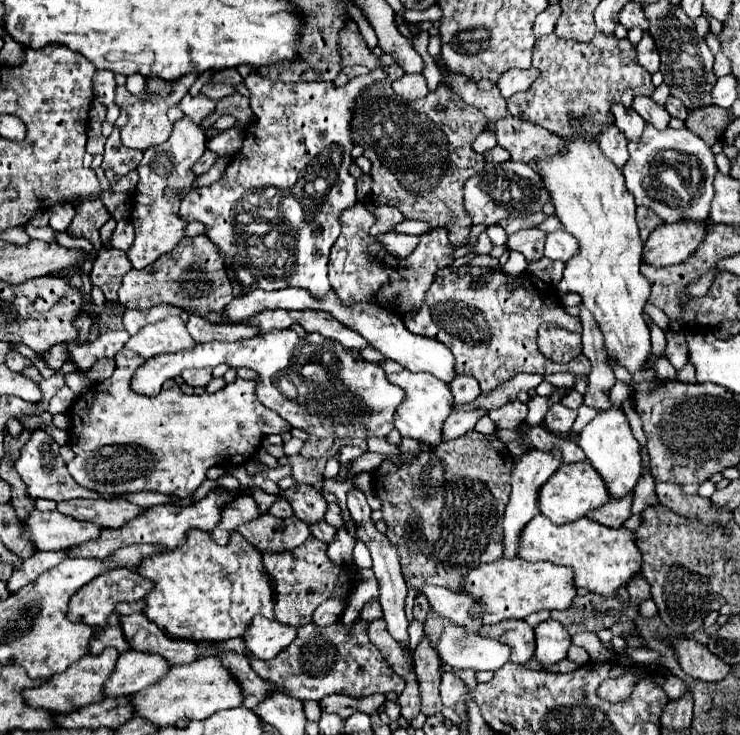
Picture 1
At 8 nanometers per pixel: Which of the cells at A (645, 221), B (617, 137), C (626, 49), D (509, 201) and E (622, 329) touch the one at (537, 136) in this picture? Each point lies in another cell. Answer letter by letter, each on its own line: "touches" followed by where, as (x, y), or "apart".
A: apart
B: apart
C: touches (537, 124)
D: touches (521, 162)
E: touches (554, 155)

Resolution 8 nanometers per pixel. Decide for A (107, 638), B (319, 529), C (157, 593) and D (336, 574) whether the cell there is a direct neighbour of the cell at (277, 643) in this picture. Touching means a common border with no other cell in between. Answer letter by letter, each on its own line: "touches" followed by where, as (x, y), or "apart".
A: apart
B: apart
C: touches (252, 618)
D: touches (285, 624)

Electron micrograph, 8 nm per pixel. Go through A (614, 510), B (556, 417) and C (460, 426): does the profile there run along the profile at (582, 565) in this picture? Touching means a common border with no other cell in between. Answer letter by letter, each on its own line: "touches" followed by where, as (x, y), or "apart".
A: touches (602, 524)
B: apart
C: apart

